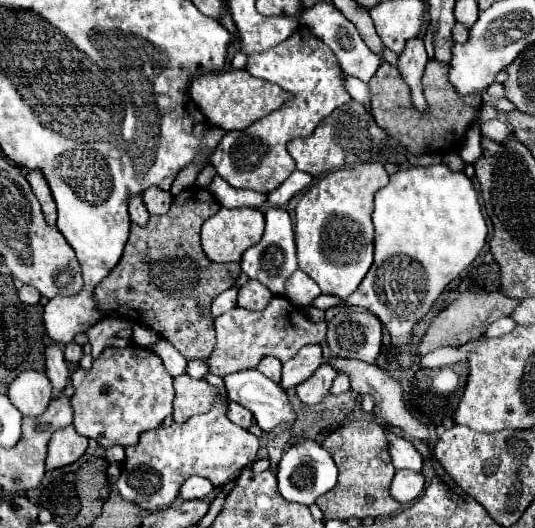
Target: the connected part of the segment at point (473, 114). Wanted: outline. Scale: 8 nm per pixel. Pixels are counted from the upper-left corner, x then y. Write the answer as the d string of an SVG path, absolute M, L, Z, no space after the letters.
M430 60L426 64L426 72L422 76L424 84L424 98L428 104L428 112L420 114L410 98L408 84L404 82L400 70L396 66L390 66L388 62L382 62L372 80L368 82L374 98L372 98L372 116L376 124L388 132L390 138L398 142L400 148L386 146L384 154L388 162L394 162L398 166L408 164L406 152L412 156L422 156L422 154L448 154L448 152L458 152L462 148L462 140L468 132L468 128L478 120L478 112L482 106L482 96L478 94L468 94L468 96L458 96L454 92L454 86L448 82L448 70L450 66L438 60Z

